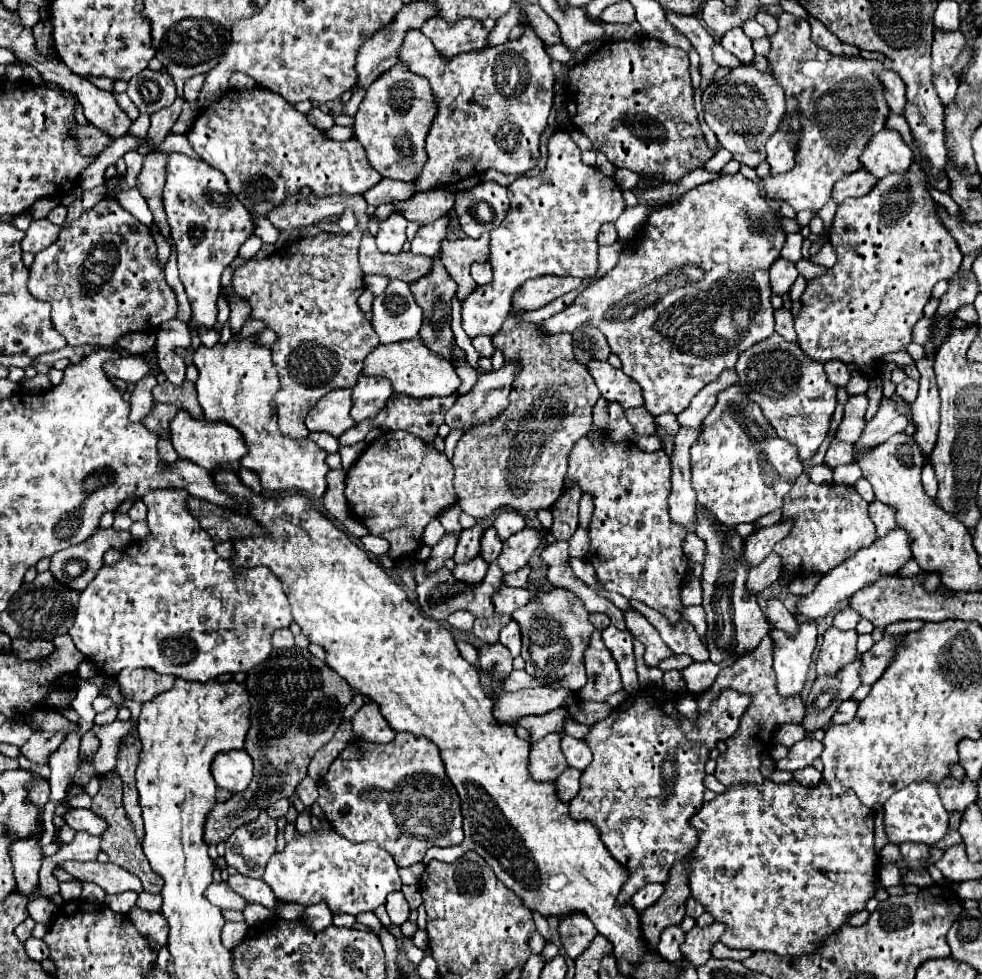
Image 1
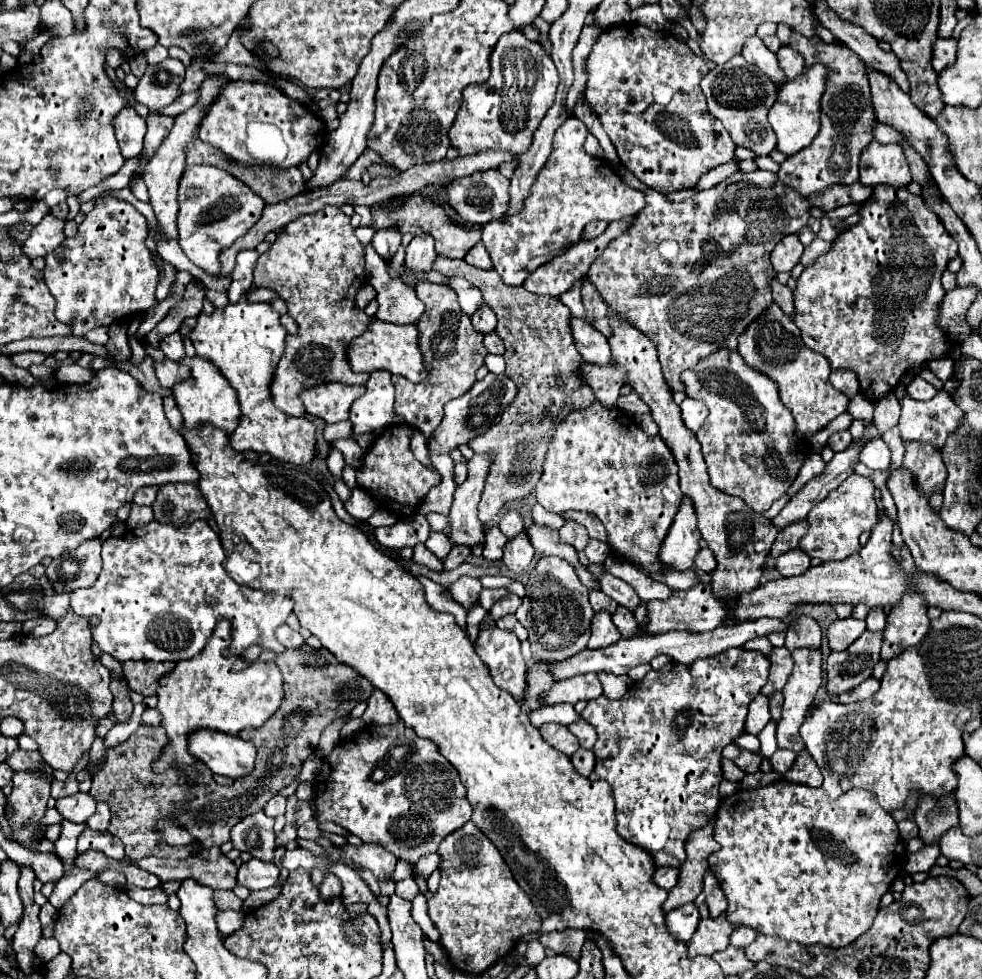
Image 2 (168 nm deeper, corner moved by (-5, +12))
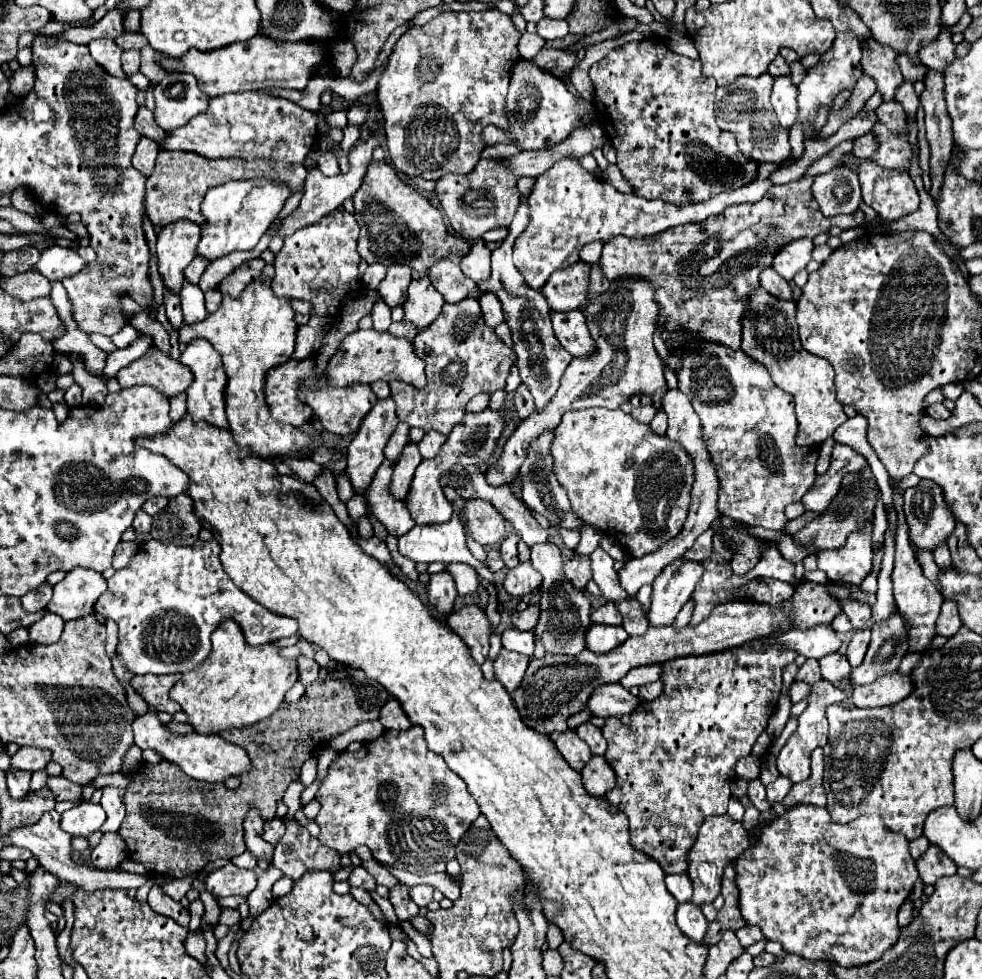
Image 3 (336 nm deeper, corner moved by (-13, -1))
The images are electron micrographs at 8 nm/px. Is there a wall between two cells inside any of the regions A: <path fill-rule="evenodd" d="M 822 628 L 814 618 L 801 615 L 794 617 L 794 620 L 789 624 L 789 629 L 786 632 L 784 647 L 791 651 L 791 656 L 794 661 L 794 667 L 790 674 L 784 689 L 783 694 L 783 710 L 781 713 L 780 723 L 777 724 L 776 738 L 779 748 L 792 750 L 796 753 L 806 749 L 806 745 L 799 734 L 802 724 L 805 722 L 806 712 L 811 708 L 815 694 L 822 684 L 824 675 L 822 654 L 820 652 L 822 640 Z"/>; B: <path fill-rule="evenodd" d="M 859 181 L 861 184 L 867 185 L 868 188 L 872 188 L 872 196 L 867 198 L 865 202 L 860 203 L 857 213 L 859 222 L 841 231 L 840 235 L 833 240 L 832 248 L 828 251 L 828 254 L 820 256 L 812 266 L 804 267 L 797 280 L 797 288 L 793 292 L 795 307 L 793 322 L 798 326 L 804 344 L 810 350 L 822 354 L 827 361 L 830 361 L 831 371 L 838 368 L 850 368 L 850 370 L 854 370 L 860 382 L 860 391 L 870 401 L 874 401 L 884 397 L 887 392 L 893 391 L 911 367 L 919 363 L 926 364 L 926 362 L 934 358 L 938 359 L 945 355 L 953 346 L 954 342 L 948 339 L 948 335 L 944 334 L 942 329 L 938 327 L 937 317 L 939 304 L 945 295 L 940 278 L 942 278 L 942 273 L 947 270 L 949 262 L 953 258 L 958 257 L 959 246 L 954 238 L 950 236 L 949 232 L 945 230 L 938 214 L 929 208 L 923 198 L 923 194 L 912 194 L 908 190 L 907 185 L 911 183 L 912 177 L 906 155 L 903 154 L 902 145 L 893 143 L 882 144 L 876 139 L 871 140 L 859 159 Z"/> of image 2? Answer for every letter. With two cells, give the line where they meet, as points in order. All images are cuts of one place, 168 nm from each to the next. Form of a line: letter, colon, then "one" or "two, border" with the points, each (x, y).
A: two, border (819, 649), (800, 647), (790, 650)
B: two, border (906, 185), (892, 187), (889, 184), (878, 184), (872, 188)

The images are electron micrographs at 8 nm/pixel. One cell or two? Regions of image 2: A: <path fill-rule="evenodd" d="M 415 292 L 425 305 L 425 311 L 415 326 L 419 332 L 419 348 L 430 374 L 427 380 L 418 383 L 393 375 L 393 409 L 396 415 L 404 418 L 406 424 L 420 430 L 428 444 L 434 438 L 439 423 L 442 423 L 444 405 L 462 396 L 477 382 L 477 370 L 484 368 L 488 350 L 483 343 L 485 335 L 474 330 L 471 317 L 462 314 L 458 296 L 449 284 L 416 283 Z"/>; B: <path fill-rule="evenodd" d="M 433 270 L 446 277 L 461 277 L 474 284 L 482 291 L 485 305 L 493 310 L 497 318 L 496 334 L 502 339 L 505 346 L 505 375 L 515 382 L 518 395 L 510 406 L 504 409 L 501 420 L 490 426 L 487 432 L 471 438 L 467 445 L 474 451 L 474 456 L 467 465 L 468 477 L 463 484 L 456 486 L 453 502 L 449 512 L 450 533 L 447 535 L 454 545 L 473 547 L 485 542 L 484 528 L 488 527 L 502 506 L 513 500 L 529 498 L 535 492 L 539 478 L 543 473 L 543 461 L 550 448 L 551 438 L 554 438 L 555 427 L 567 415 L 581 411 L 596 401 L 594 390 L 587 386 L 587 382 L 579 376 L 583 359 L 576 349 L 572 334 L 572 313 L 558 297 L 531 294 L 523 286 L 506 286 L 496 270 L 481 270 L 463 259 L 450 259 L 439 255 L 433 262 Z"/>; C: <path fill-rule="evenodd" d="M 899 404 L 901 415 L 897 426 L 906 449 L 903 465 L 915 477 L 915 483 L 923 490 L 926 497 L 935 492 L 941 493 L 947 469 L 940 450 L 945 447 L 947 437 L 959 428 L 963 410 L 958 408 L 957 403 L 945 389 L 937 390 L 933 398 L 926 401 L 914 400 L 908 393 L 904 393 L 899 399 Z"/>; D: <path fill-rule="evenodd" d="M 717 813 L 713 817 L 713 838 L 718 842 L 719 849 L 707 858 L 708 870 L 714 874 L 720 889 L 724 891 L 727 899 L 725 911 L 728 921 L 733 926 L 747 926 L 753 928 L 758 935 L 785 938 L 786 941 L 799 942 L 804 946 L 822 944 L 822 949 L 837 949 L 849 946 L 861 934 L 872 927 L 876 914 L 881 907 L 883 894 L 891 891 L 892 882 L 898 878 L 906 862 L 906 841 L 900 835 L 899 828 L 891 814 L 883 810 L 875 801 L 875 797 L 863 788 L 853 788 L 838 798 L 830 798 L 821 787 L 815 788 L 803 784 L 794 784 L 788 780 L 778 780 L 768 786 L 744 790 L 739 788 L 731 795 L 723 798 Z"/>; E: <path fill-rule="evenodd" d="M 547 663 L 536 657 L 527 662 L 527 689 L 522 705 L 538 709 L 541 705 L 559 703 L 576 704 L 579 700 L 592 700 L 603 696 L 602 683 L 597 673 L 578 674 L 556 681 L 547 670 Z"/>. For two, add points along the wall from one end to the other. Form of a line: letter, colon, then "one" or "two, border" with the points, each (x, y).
A: one
B: two, border (474, 454), (487, 454), (490, 457), (480, 499), (477, 503), (477, 517), (484, 527)
C: two, border (904, 441), (918, 440), (923, 443), (933, 444), (939, 450)
D: one
E: two, border (557, 681), (537, 699), (541, 704)

